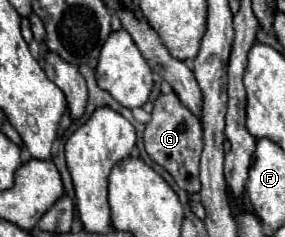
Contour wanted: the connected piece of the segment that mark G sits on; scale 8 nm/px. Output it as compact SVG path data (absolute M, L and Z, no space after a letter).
M173 91L161 93L155 99L151 121L145 125L143 143L145 143L145 151L149 153L149 157L157 165L167 169L183 191L191 195L197 195L201 191L201 183L199 183L199 155L203 149L201 119L189 109L185 109L185 105L181 105L181 101L177 99Z

